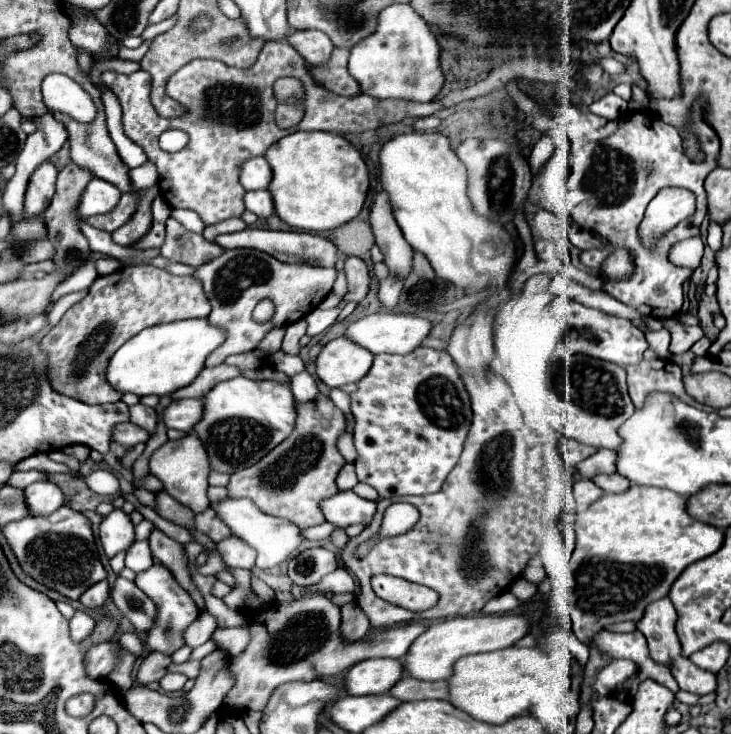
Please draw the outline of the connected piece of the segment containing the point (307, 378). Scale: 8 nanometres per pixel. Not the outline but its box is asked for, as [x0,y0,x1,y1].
[290,372,318,402]

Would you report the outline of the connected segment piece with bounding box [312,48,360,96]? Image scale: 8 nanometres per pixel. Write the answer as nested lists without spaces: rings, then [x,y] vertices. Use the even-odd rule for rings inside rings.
[[[336,48],[332,52],[328,66],[312,66],[312,74],[324,88],[328,88],[334,94],[358,96],[360,84],[350,78],[346,66],[348,66],[348,50]]]

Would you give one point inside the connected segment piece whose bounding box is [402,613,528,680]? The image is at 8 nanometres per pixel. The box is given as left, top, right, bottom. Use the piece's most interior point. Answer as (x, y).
(431, 657)

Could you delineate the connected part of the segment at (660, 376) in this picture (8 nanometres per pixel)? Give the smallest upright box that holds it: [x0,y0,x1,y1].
[628,360,698,408]

